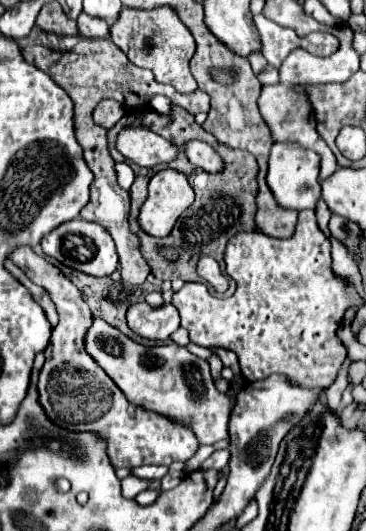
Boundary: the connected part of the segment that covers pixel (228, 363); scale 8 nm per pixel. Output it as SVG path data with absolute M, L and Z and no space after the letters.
M216 349L216 353L218 353L218 357L222 359L222 363L224 363L224 367L228 367L228 369L232 369L234 371L234 375L240 375L240 367L238 367L238 359L236 359L236 355L232 353L232 351L222 351L222 349Z

